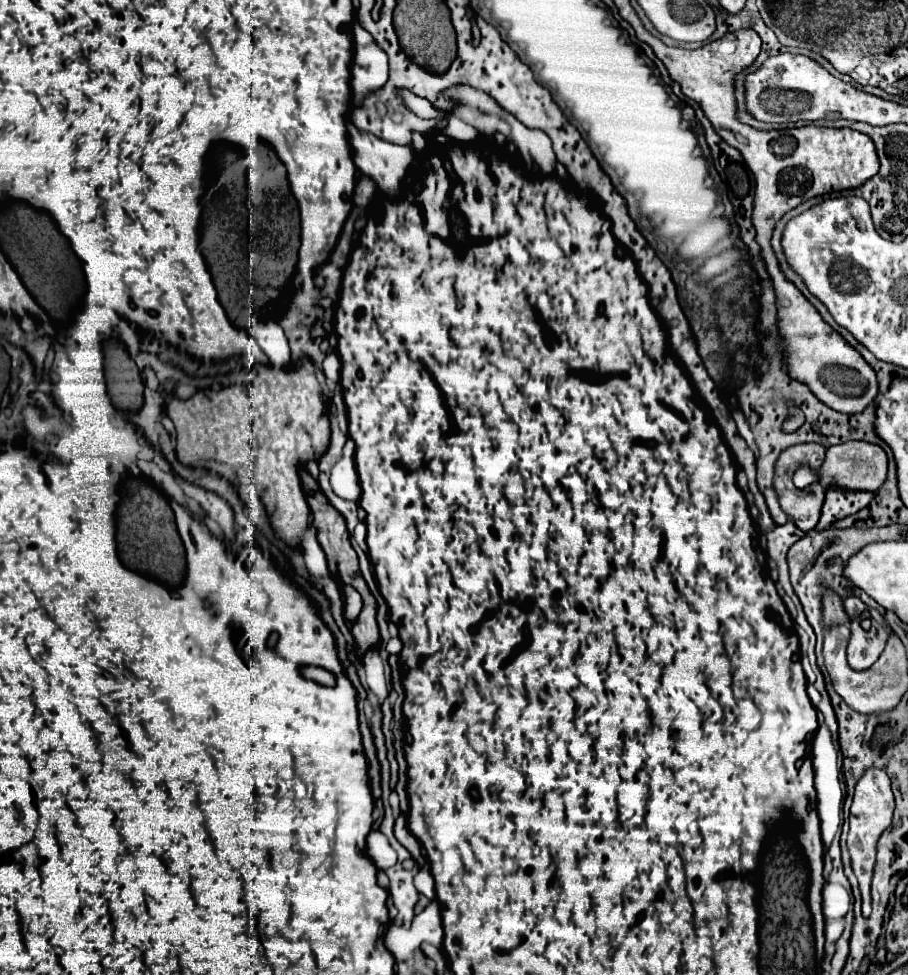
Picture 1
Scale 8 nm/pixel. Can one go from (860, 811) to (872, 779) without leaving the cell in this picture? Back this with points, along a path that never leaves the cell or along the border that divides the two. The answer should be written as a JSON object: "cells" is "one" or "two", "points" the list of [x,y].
{"cells":"one","points":[[871,796]]}

